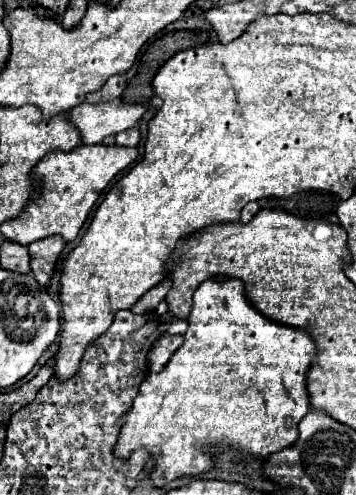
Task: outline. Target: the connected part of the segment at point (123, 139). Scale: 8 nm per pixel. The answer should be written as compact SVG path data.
M138 126L126 130L126 132L120 132L116 134L116 146L136 146L140 140L140 130Z

